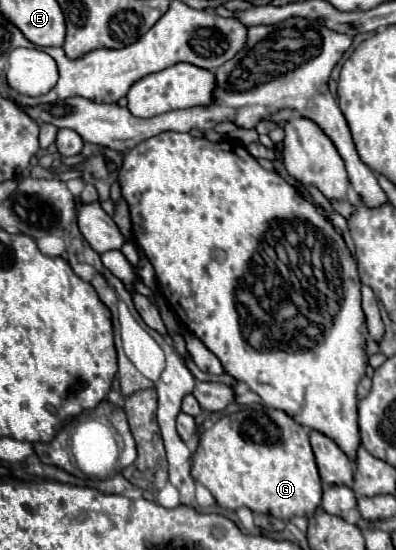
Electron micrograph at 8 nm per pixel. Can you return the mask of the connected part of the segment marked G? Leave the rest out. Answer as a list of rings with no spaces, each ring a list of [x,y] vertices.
[[[241,408],[235,414],[221,416],[211,428],[199,436],[199,446],[191,458],[191,476],[195,482],[211,490],[219,506],[237,510],[247,506],[253,512],[269,514],[289,522],[293,516],[311,516],[321,502],[321,478],[309,446],[309,428],[297,424],[283,410],[273,408]]]

